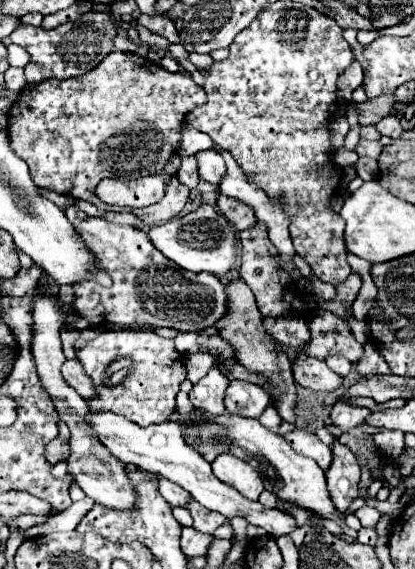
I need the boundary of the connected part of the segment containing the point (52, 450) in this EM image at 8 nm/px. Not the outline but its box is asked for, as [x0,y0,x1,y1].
[45,422,70,464]

